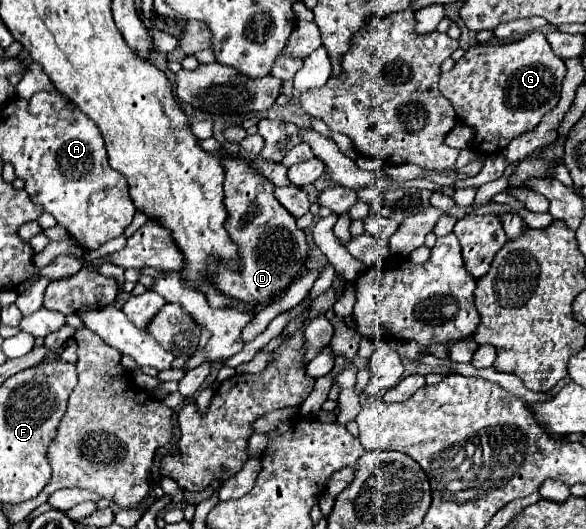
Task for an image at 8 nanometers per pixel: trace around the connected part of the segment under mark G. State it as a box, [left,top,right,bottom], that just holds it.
[440,32,564,152]

